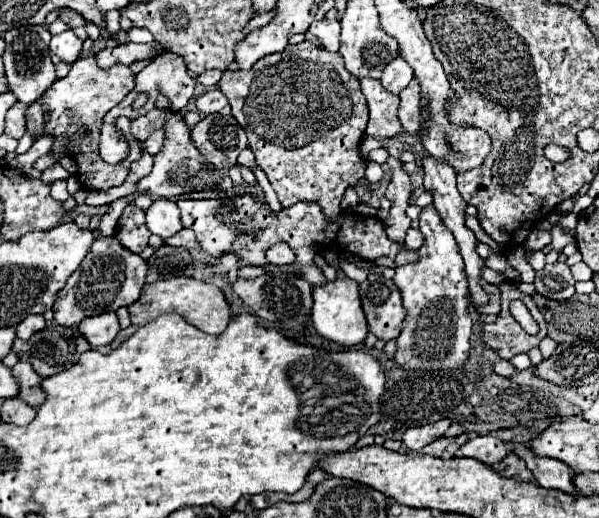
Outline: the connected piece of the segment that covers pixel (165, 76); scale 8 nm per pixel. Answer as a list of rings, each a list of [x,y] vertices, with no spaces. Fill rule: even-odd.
[[[176,53],[158,55],[154,61],[150,61],[150,63],[136,75],[136,87],[134,87],[134,91],[132,91],[120,105],[116,105],[114,109],[110,109],[110,111],[106,113],[106,117],[104,117],[104,121],[116,121],[120,115],[126,115],[128,119],[136,119],[138,115],[146,115],[146,113],[154,107],[154,99],[158,97],[160,91],[170,99],[172,109],[178,113],[178,111],[182,111],[182,109],[188,105],[188,101],[192,99],[194,83],[196,83],[196,81],[194,81],[194,77],[188,73],[188,69],[186,69],[184,61],[180,59],[180,55],[176,55]],[[138,93],[146,93],[146,95],[148,95],[148,101],[146,101],[144,107],[134,109],[132,103],[134,103],[134,99],[138,97]]]

